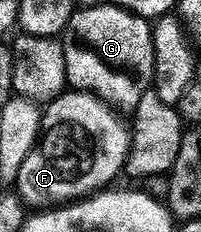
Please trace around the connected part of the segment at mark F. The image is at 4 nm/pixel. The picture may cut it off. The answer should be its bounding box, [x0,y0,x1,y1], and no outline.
[16,89,130,209]

